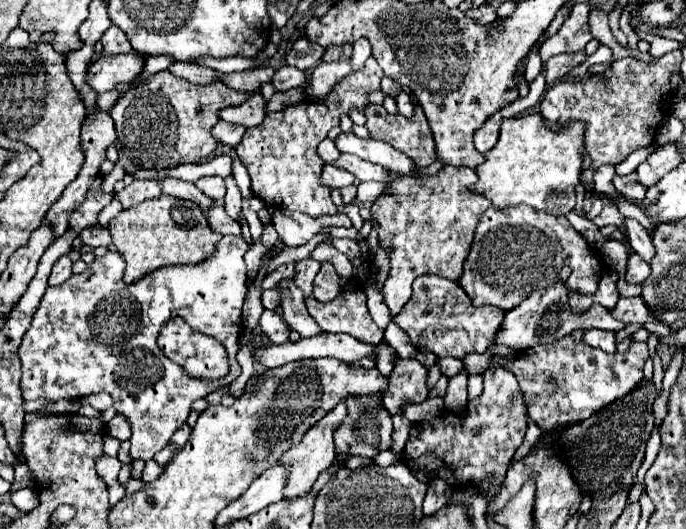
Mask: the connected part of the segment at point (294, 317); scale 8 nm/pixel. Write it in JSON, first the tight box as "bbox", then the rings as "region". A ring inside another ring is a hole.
{"bbox":[278,278,320,336],"region":[[[284,278],[278,282],[280,290],[280,308],[284,322],[296,330],[300,336],[314,336],[320,334],[320,328],[316,328],[316,322],[308,316],[304,308],[304,294],[302,290],[294,284],[292,278]]]}

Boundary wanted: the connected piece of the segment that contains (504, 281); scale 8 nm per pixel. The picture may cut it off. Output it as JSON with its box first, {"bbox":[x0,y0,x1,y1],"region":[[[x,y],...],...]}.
{"bbox":[458,208,604,310],"region":[[[488,208],[476,226],[458,284],[470,296],[472,304],[492,304],[510,310],[528,292],[554,284],[564,266],[572,268],[568,280],[570,290],[582,294],[594,294],[598,290],[604,266],[584,236],[570,226],[566,216],[556,218],[544,212],[532,212],[532,208],[508,208],[508,212]]]}

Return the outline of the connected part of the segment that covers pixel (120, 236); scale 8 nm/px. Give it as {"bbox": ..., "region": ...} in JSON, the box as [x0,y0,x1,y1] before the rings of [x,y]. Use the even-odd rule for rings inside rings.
{"bbox":[110,194,222,284],"region":[[[166,194],[122,210],[116,218],[110,220],[110,234],[120,256],[124,256],[126,260],[126,284],[136,282],[148,272],[162,266],[198,264],[212,256],[212,252],[216,250],[216,242],[222,238],[220,234],[210,230],[204,212],[194,202]]]}

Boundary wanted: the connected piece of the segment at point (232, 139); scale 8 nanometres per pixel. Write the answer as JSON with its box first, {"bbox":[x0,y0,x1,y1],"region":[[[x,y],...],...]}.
{"bbox":[212,120,246,146],"region":[[[222,120],[212,128],[212,136],[216,140],[220,140],[222,144],[228,144],[228,146],[236,146],[242,140],[244,132],[246,132],[244,126],[228,124],[228,122],[222,122]]]}

